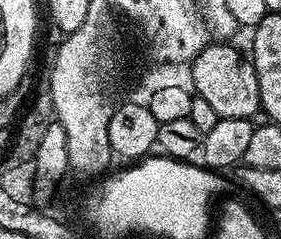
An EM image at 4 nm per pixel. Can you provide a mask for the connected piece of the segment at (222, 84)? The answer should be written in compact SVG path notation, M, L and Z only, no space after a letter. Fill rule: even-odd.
M210 43L193 60L191 69L193 69L194 86L192 85L192 88L196 96L207 99L208 105L216 111L218 117L256 118L256 113L261 109L259 79L253 70L252 60L246 54L244 57L235 46L229 44L233 43Z

